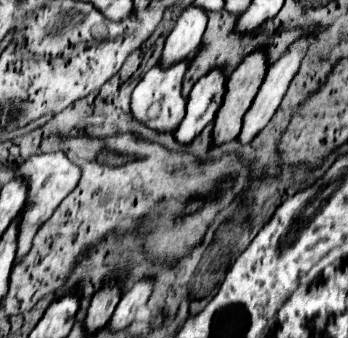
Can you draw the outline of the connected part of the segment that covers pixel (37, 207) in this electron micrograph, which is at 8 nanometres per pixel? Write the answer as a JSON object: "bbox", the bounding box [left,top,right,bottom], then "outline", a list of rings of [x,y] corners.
{"bbox":[16,154,80,264],"outline":[[[36,154],[32,158],[28,158],[20,168],[18,168],[20,176],[28,176],[28,208],[24,210],[24,216],[20,216],[20,236],[16,236],[16,264],[20,258],[24,258],[30,248],[32,248],[32,238],[38,232],[38,228],[42,226],[42,222],[46,222],[52,212],[58,208],[58,204],[76,188],[78,180],[80,180],[80,168],[74,166],[64,154]]]}

